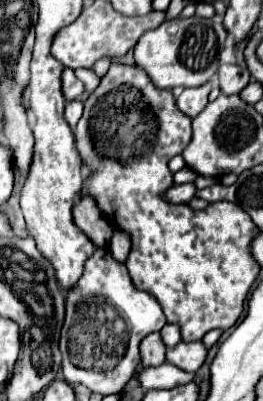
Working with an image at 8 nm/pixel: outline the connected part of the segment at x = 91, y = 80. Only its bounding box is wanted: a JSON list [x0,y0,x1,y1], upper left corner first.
[76,69,100,93]

